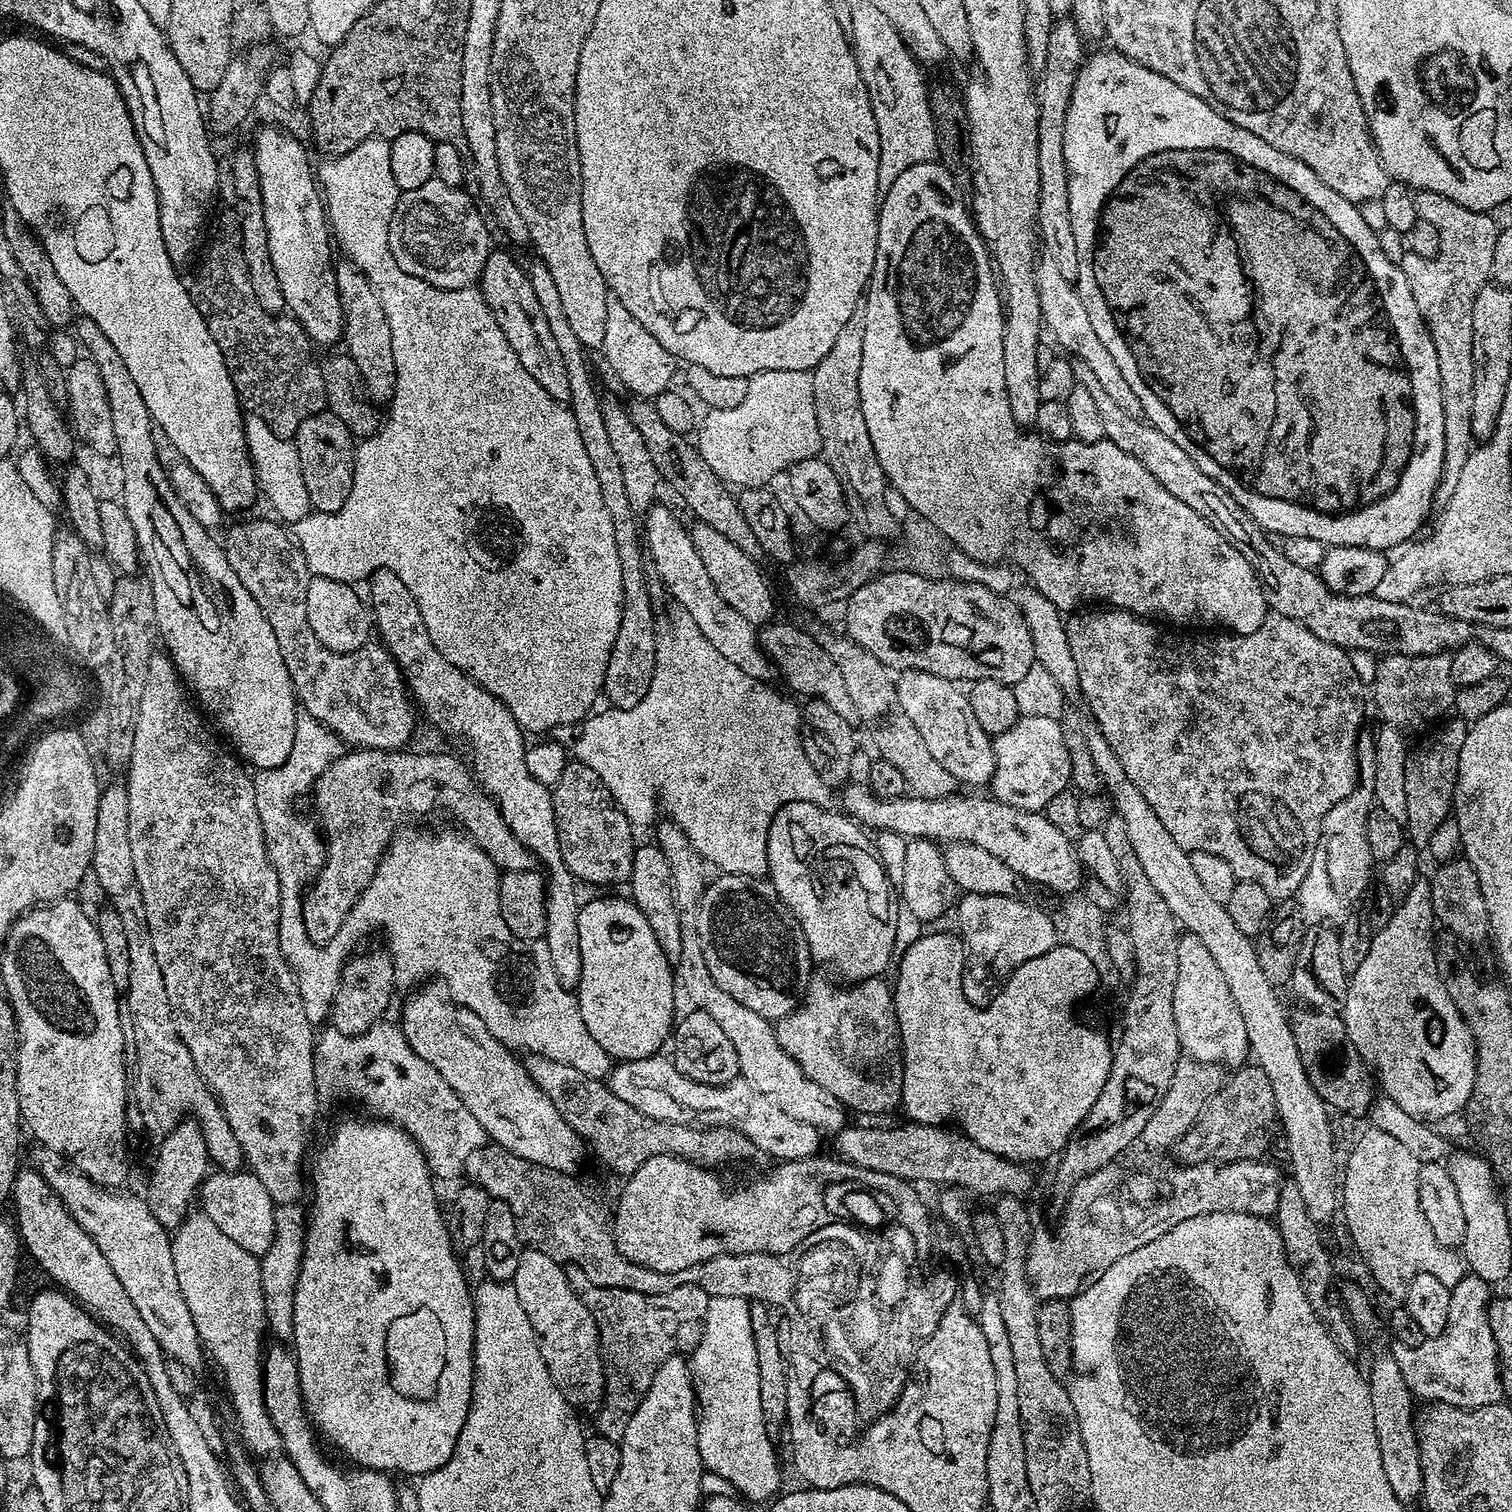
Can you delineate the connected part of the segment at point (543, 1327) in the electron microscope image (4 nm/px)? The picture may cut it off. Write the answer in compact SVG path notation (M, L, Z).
M525 1247L518 1258L518 1270L510 1283L518 1290L518 1298L522 1302L522 1310L526 1310L526 1318L530 1318L530 1326L534 1326L534 1334L540 1343L542 1358L546 1362L546 1370L550 1370L550 1378L556 1388L573 1406L579 1404L599 1405L604 1399L604 1360L600 1357L600 1331L584 1305L581 1293L572 1289L568 1281L565 1265L542 1254L542 1250Z

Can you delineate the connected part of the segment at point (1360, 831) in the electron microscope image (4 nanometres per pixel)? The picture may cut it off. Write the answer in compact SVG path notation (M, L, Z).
M1361 735L1356 743L1356 763L1360 765L1357 786L1350 795L1342 798L1342 802L1332 807L1326 818L1322 818L1320 841L1314 850L1314 858L1310 858L1310 870L1306 870L1306 878L1302 878L1302 886L1294 897L1309 925L1342 922L1353 911L1352 903L1369 891L1368 879L1374 876L1370 842L1366 839L1366 822L1372 813L1376 794L1376 746L1371 735Z

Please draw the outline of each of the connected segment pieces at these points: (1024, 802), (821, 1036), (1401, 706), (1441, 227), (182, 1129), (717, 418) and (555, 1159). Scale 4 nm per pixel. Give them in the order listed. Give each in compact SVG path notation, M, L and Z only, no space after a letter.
M1021 716L1006 734L998 734L994 746L994 774L991 795L1022 810L1043 812L1054 794L1062 794L1072 784L1070 753L1062 738L1060 720L1054 717Z
M813 975L809 979L806 989L806 995L801 999L800 1004L792 1013L785 1016L783 1020L775 1021L776 1038L778 1046L784 1048L786 1054L790 1054L790 1058L794 1060L804 1071L806 1078L810 1078L822 1086L822 1090L826 1090L830 1094L834 1094L834 1098L838 1098L845 1109L856 1112L888 1112L892 1107L900 1104L900 1074L902 1071L902 1049L900 1046L900 1027L898 1026L898 1018L896 1017L896 1001L894 999L893 989L880 976L872 976L868 980L862 980L853 983L848 988L835 988L828 980Z
M1388 654L1381 660L1384 661L1376 664L1374 687L1376 687L1376 708L1380 711L1381 721L1384 724L1392 724L1401 730L1420 728L1431 720L1439 721L1445 715L1443 712L1447 708L1449 711L1455 705L1458 689L1452 677L1451 655Z
M1417 191L1414 195L1414 210L1417 217L1430 222L1438 230L1441 238L1441 250L1432 260L1408 250L1399 265L1406 274L1406 282L1410 282L1410 294L1414 294L1414 302L1418 302L1418 310L1434 342L1434 351L1438 354L1438 374L1442 374L1442 424L1446 426L1446 454L1444 473L1440 475L1440 484L1436 488L1435 503L1447 506L1458 487L1462 466L1466 466L1466 458L1470 458L1474 447L1474 437L1470 430L1471 410L1474 407L1474 298L1478 298L1478 290L1482 290L1482 286L1489 283L1492 276L1498 224L1491 220L1493 217L1489 213L1458 206L1458 202L1450 202L1446 194Z
M185 1118L174 1126L174 1130L159 1141L156 1165L152 1168L152 1181L148 1184L146 1199L148 1208L164 1228L175 1230L190 1215L188 1208L198 1196L198 1189L210 1172L208 1147L200 1125L191 1118Z
M766 370L748 377L748 389L746 390L746 398L742 398L742 402L738 402L738 406L734 406L728 410L711 409L707 413L708 417L704 421L702 419L698 424L698 432L700 430L700 440L698 439L698 451L700 457L706 462L706 466L710 466L712 473L725 484L735 486L740 484L741 489L758 488L767 485L767 480L772 480L776 475L783 473L792 467L793 464L802 462L803 460L811 460L821 455L820 451L820 435L818 434L818 418L814 410L814 382L812 381L811 372L803 372L802 370Z
M439 987L423 988L416 990L421 992L411 993L413 996L404 1004L404 1021L400 1020L398 1024L414 1053L442 1074L451 1090L458 1094L463 1105L481 1123L484 1135L491 1143L510 1150L515 1156L528 1160L531 1164L541 1164L551 1172L576 1174L584 1160L584 1152L586 1156L586 1145L562 1118L562 1114L554 1110L554 1102L550 1102L550 1098L546 1098L546 1094L542 1094L542 1090L534 1086L530 1074L526 1074L523 1059L498 1038L494 1038L490 1030L486 1030L486 1022L482 1022L478 1014L474 1014L469 1008L460 1007Z

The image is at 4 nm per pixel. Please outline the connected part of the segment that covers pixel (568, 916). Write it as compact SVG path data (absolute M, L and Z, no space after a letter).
M380 568L372 573L366 587L372 595L370 612L374 617L374 628L379 639L388 650L388 655L396 659L400 673L415 707L437 728L448 731L452 736L461 736L472 751L470 771L477 784L495 800L500 807L506 826L518 838L518 842L531 852L537 861L548 867L546 871L546 922L542 937L543 947L548 949L548 964L554 966L554 974L560 987L576 990L580 986L582 954L578 950L578 914L581 897L576 897L578 881L562 858L562 850L556 833L556 819L552 809L552 788L538 782L526 770L526 733L514 722L510 710L494 698L480 684L476 684L458 666L446 662L438 654L438 646L430 642L426 634L426 622L418 611L414 594L406 590L402 578L389 568Z

